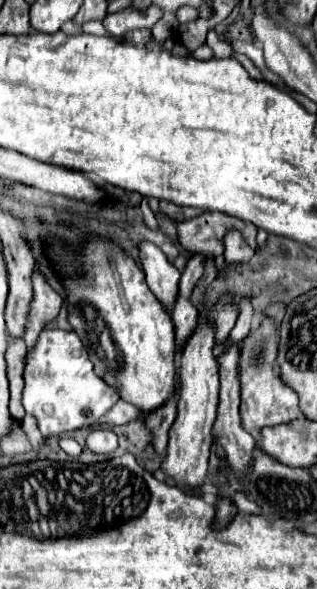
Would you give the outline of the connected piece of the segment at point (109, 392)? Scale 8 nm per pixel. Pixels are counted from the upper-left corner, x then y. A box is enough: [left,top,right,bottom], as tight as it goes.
[23,331,119,437]

